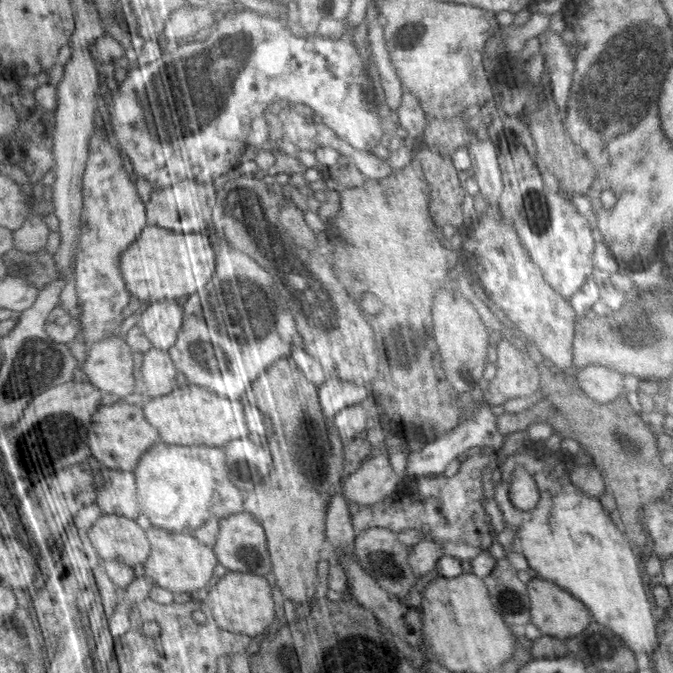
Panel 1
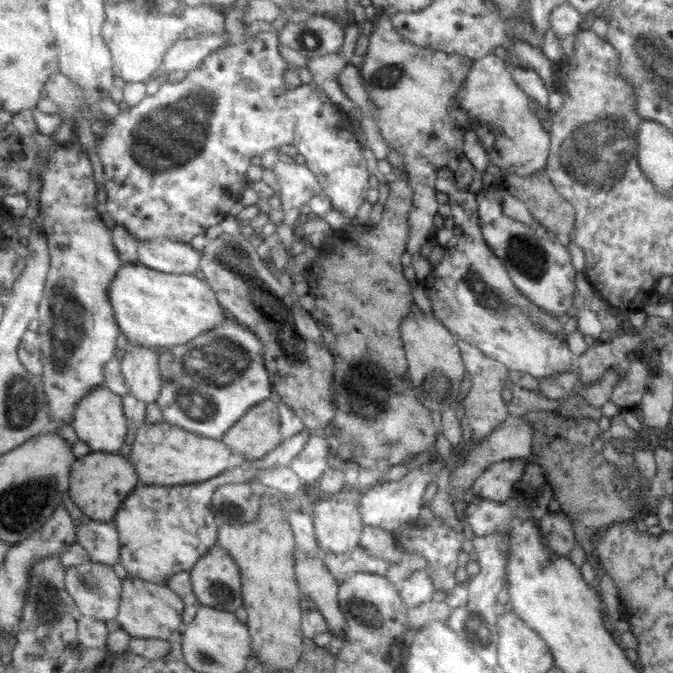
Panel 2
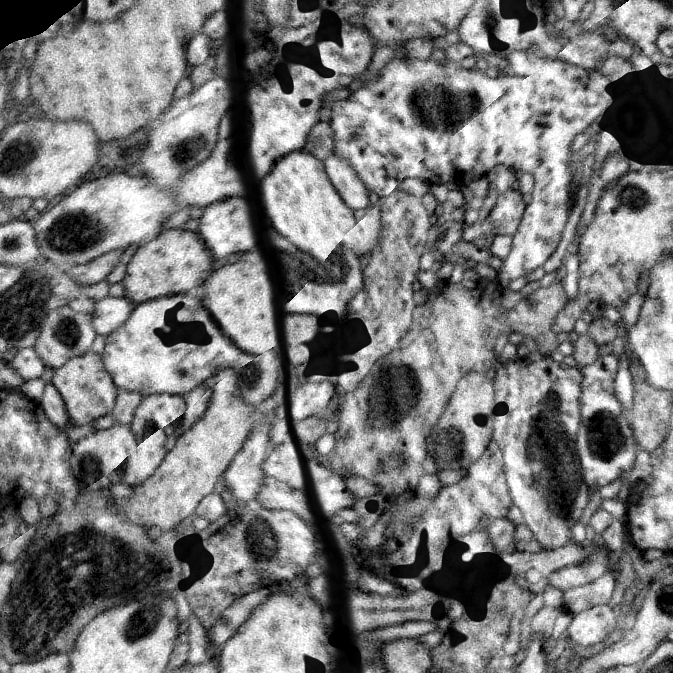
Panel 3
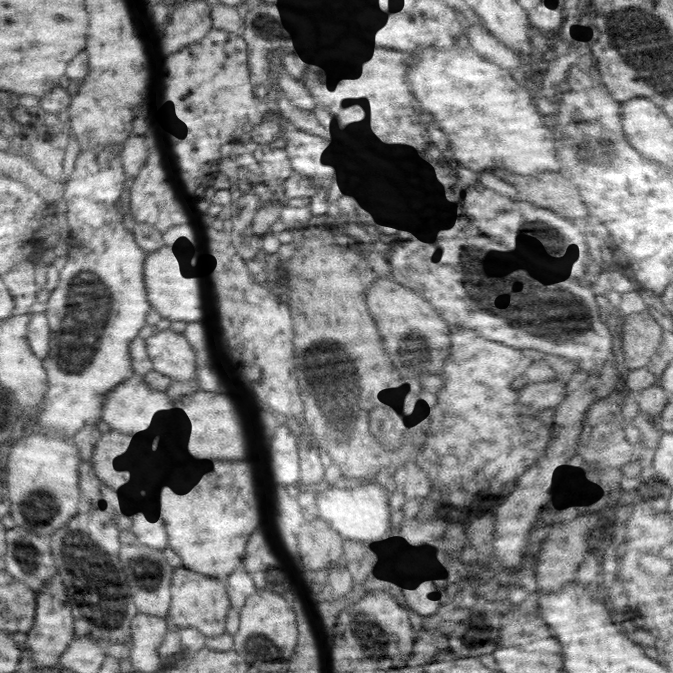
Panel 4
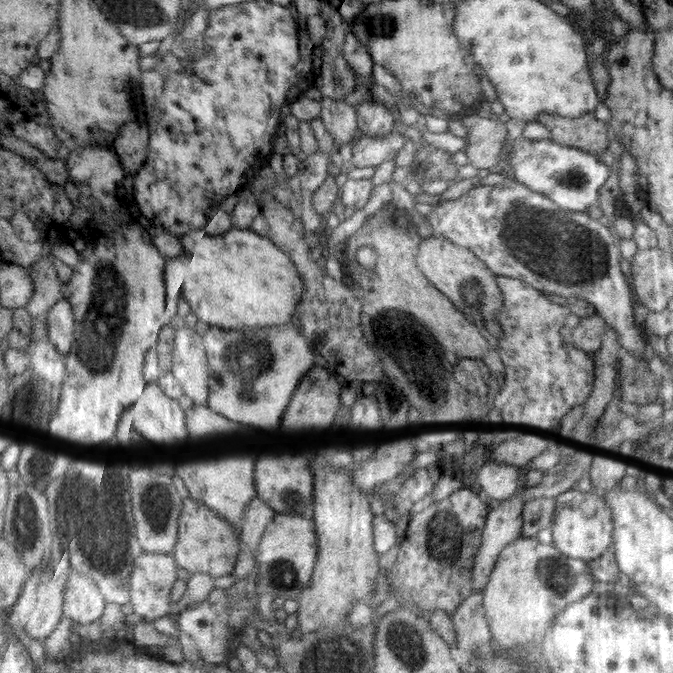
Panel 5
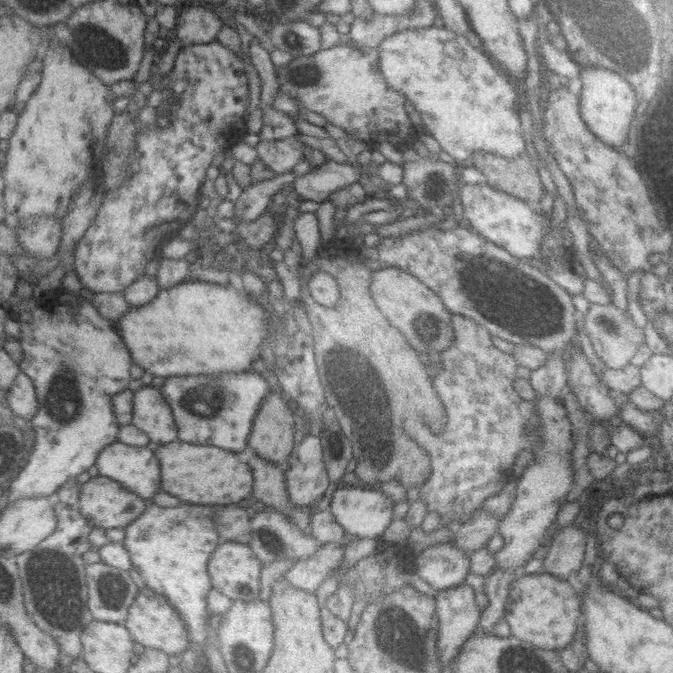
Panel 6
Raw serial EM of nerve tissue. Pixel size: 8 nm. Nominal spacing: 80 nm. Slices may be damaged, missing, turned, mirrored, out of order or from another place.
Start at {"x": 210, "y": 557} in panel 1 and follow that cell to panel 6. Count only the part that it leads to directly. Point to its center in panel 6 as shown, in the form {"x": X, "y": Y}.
{"x": 155, "y": 623}

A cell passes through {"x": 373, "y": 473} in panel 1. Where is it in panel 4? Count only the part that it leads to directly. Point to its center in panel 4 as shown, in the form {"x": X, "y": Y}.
{"x": 319, "y": 543}

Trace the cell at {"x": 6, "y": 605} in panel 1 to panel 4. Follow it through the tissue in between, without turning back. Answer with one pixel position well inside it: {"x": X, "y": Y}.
{"x": 1, "y": 655}

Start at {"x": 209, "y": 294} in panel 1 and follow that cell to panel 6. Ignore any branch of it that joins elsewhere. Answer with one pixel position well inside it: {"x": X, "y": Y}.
{"x": 221, "y": 413}

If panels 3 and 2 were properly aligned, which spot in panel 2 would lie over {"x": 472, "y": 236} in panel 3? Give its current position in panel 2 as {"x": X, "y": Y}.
{"x": 292, "y": 222}

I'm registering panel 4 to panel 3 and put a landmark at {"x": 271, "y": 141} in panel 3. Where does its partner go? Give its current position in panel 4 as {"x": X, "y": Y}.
{"x": 120, "y": 270}

